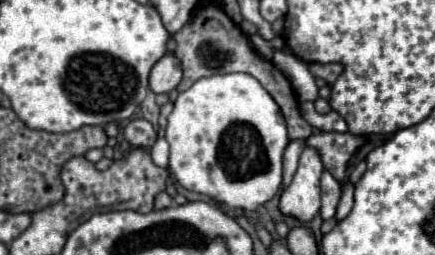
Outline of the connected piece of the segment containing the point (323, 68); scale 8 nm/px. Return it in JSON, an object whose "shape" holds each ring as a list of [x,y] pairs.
{"shape":[[[331,62],[331,64],[309,64],[309,72],[317,78],[323,78],[327,84],[333,84],[339,74],[343,72],[343,64]]]}

